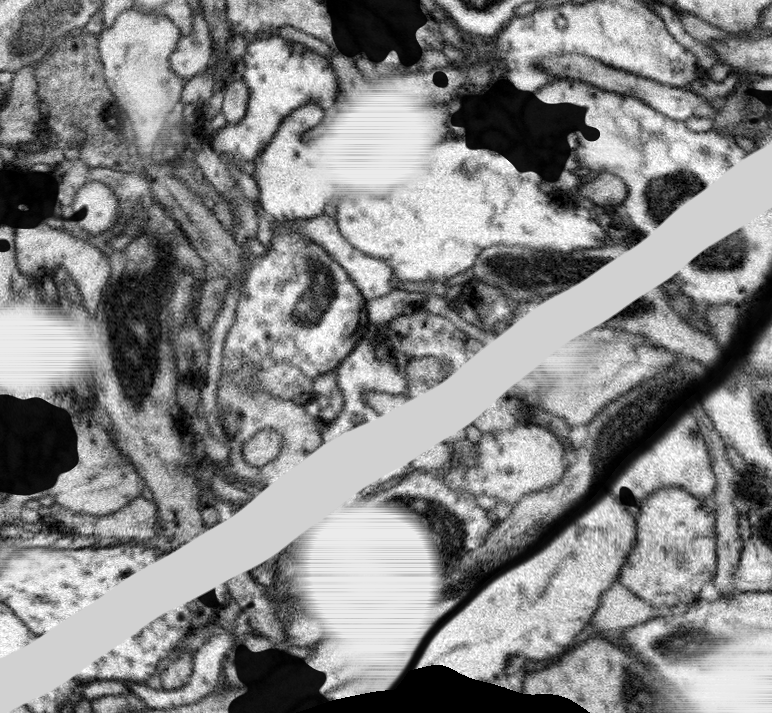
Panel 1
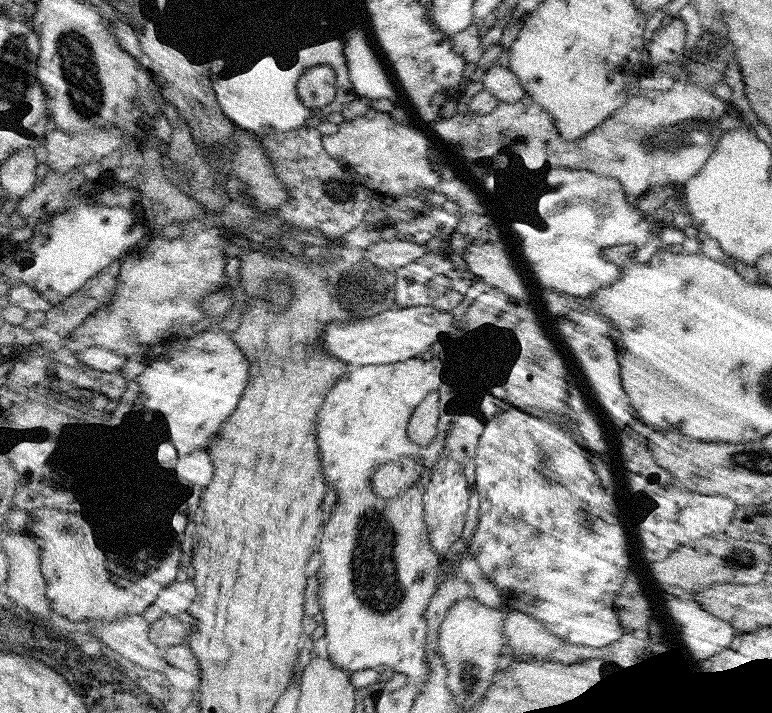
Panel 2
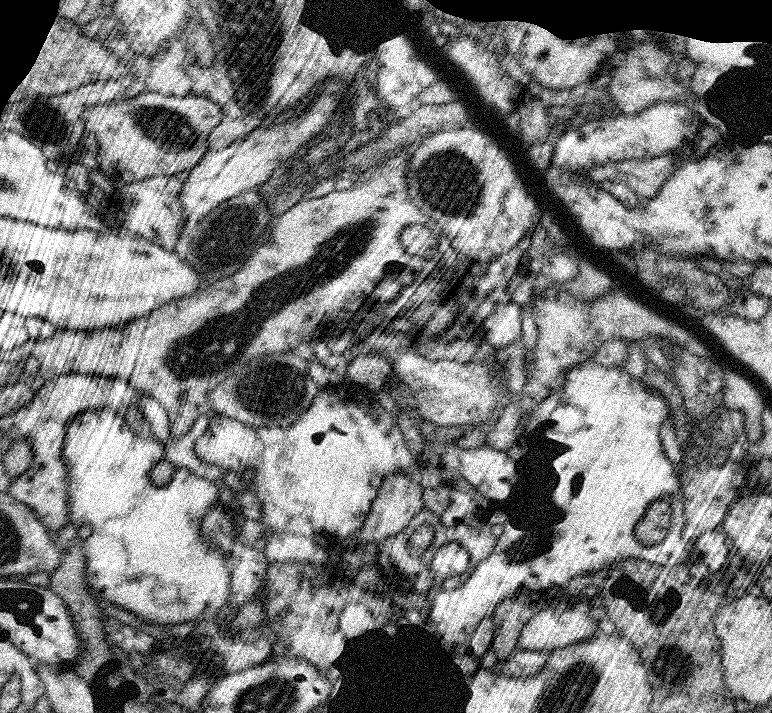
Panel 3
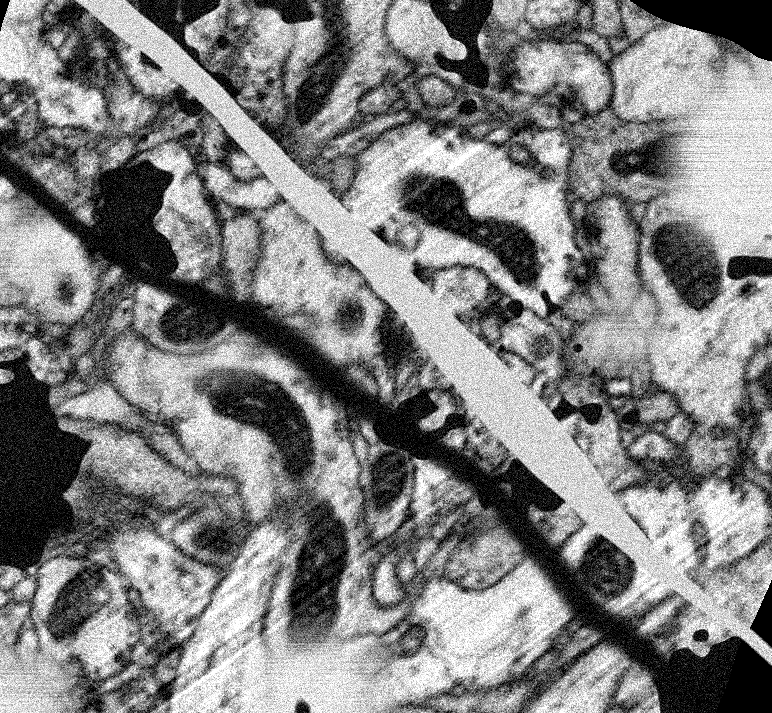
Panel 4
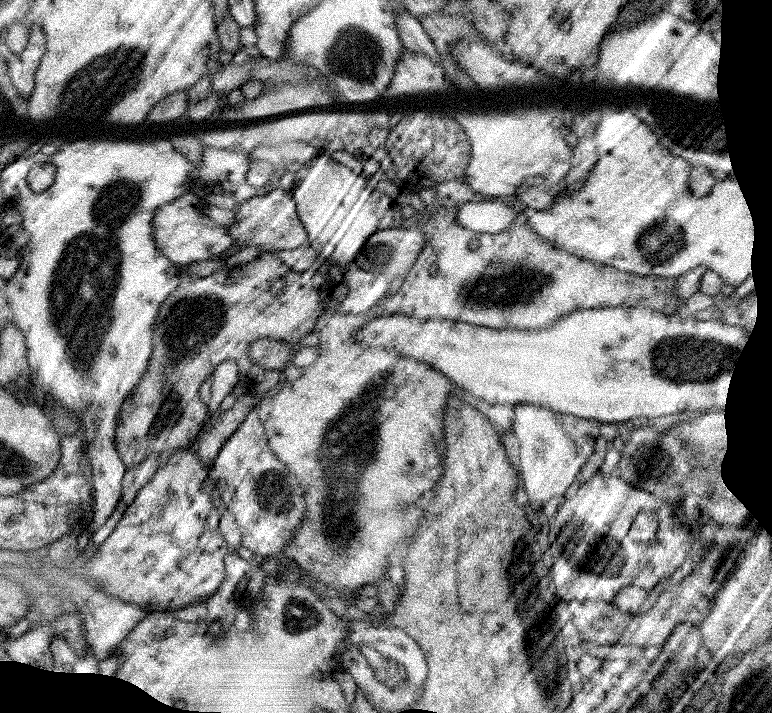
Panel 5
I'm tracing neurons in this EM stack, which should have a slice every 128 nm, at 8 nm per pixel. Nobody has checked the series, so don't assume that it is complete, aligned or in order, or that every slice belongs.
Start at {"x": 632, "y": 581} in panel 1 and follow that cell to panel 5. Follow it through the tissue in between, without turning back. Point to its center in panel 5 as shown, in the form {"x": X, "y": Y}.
{"x": 591, "y": 549}

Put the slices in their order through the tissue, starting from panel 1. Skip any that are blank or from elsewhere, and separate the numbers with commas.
1, 3, 4, 5, 2

